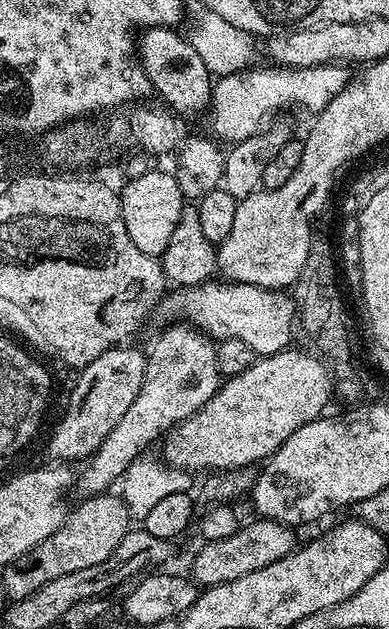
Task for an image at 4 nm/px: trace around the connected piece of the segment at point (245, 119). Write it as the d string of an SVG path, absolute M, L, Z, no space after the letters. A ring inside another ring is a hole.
M341 63L316 65L310 69L257 68L250 67L244 73L232 73L216 78L211 98L211 114L213 113L214 119L217 120L222 142L236 143L255 135L273 117L272 113L289 109L292 105L320 111L327 107L327 103L331 103L331 99L335 99L335 95L339 95L339 91L343 91L351 80L351 74L345 70L348 68Z

